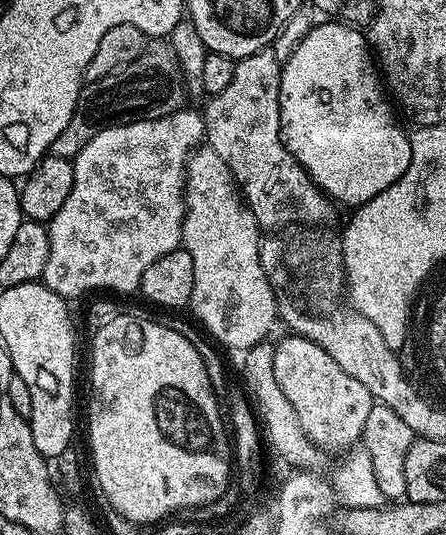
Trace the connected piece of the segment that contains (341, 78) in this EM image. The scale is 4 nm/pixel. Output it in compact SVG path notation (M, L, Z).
M330 19L326 25L315 27L294 49L294 53L289 59L283 62L281 67L281 90L279 91L279 119L281 120L281 141L287 147L287 151L295 158L301 168L309 174L313 184L321 190L326 198L334 197L337 201L342 201L345 205L360 207L366 205L375 195L379 195L391 183L395 183L407 171L411 163L411 143L407 133L397 126L397 121L393 118L394 106L389 106L390 98L383 92L383 81L379 76L378 66L371 56L371 46L366 34L360 28L344 24L340 20Z

